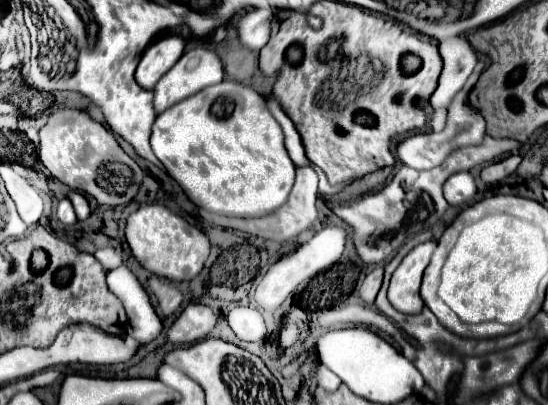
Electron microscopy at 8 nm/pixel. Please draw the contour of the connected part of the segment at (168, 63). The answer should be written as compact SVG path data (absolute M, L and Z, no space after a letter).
M166 35L154 41L142 55L136 69L136 83L142 89L154 89L158 79L174 67L184 53L184 39L178 35Z

